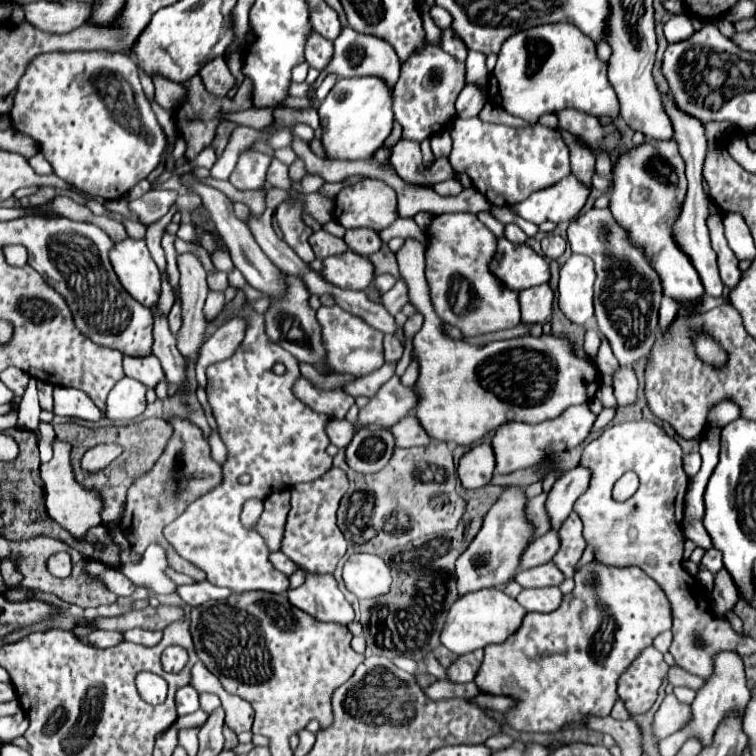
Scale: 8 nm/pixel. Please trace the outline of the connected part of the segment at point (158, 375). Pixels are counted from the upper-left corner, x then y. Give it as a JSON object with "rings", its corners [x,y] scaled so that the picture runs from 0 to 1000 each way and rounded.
{"rings":[[[194,470],[194,472],[165,472],[163,475],[163,485],[165,485],[165,496],[187,504],[194,512],[205,512],[213,501],[216,501],[216,488],[213,480],[205,470]]]}

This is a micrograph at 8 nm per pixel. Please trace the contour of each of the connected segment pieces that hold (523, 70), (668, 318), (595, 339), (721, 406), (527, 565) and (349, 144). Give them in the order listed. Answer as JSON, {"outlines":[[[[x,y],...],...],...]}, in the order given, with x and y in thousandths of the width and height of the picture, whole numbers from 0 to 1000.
{"outlines":[[[[755,30],[710,33],[671,52],[657,86],[644,107],[647,134],[657,134],[671,149],[710,163],[718,149],[758,142],[779,152],[816,155],[819,134],[800,99],[803,83],[787,70],[787,57]]],[[[877,396],[877,401],[874,401],[874,411],[872,411],[872,433],[874,433],[874,438],[877,440],[882,440],[885,438],[885,433],[888,433],[888,425],[893,422],[893,414],[896,414],[896,409],[901,409],[890,396]]],[[[779,437],[772,446],[772,463],[778,471],[788,471],[795,455],[795,444],[790,437]]],[[[954,530],[954,533],[946,533],[935,549],[935,562],[951,562],[951,565],[959,565],[962,560],[978,554],[980,549],[980,541],[975,533],[970,530]]],[[[724,702],[718,710],[702,716],[702,721],[692,729],[692,742],[687,753],[702,753],[718,745],[726,745],[739,726],[739,708],[737,702]]],[[[501,102],[448,104],[422,139],[425,194],[433,210],[488,210],[520,173],[520,120]]]]}

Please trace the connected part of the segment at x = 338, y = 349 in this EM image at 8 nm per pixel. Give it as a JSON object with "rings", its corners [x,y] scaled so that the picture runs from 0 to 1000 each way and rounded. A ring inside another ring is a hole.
{"rings":[[[446,403],[422,406],[419,425],[427,433],[427,451],[433,459],[433,480],[443,493],[464,493],[470,499],[480,499],[496,488],[501,488],[507,475],[507,440],[485,430],[478,419],[454,411]]]}

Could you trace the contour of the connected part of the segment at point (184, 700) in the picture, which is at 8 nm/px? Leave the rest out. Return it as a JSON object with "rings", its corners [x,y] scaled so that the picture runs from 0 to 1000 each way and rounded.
{"rings":[[[245,906],[234,914],[234,943],[237,946],[247,946],[247,943],[258,943],[263,938],[263,917],[253,909],[253,906]]]}

